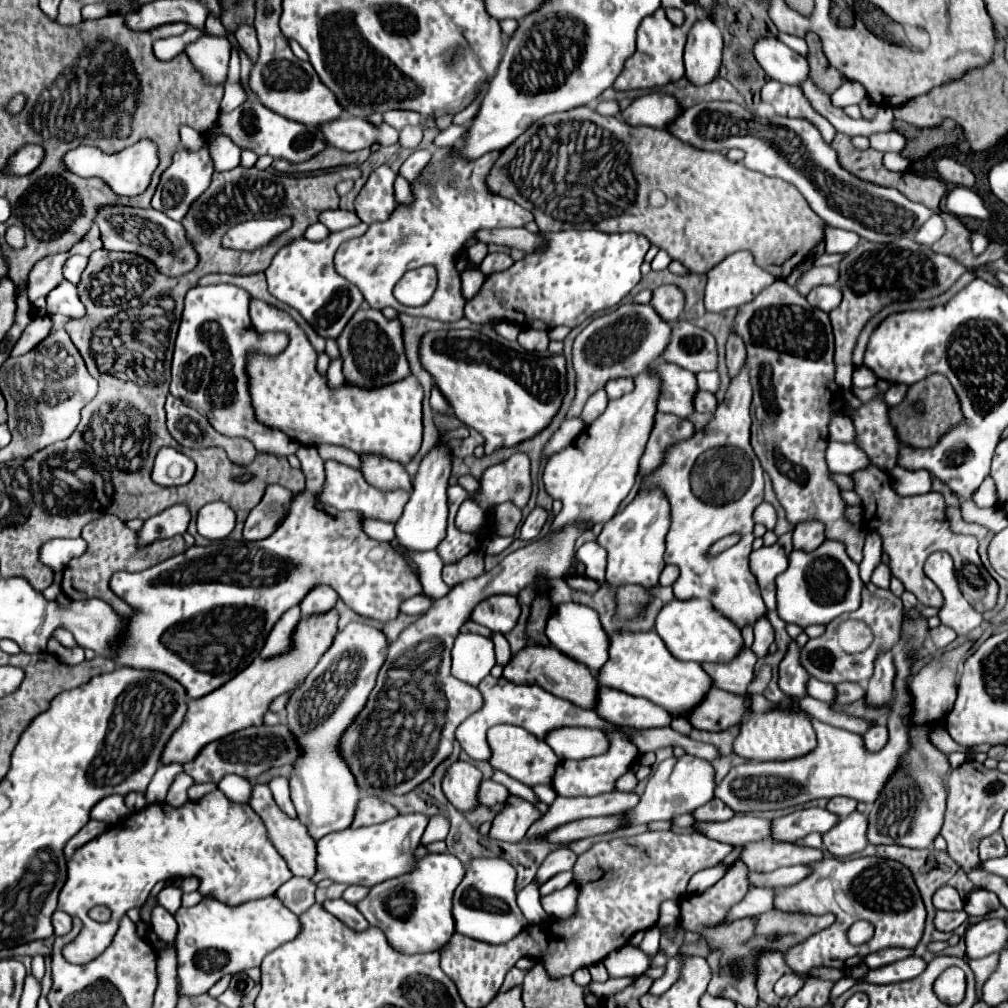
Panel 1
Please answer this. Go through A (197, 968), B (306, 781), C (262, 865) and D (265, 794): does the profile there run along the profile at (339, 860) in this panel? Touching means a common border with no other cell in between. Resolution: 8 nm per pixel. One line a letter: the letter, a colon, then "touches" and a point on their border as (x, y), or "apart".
A: apart
B: touches (333, 832)
C: apart
D: touches (316, 860)

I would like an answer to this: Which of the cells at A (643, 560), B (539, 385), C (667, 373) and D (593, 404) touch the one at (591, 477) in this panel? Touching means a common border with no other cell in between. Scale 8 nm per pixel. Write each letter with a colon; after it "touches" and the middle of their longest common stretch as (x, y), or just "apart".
A: touches (611, 517)
B: apart
C: touches (661, 387)
D: touches (601, 413)

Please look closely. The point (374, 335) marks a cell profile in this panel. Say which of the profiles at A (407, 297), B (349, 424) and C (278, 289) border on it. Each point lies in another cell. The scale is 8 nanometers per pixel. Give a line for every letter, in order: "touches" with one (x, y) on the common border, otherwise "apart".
A: apart
B: touches (378, 386)
C: touches (347, 321)

